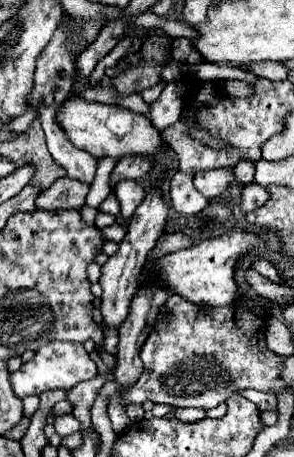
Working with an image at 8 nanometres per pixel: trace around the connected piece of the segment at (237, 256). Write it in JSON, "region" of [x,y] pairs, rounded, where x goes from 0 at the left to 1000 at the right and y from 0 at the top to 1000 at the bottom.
{"region":[[[796,497],[741,519],[694,523],[646,545],[612,545],[531,571],[517,584],[544,584],[558,593],[558,619],[585,628],[626,654],[673,667],[782,667],[810,646],[810,624],[796,611],[803,575],[864,540],[905,532],[905,519],[830,497]]]}

